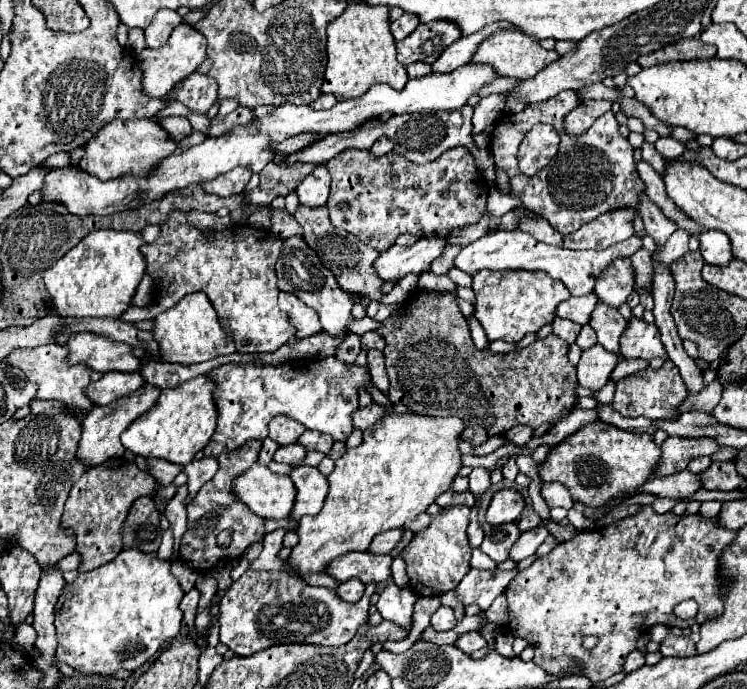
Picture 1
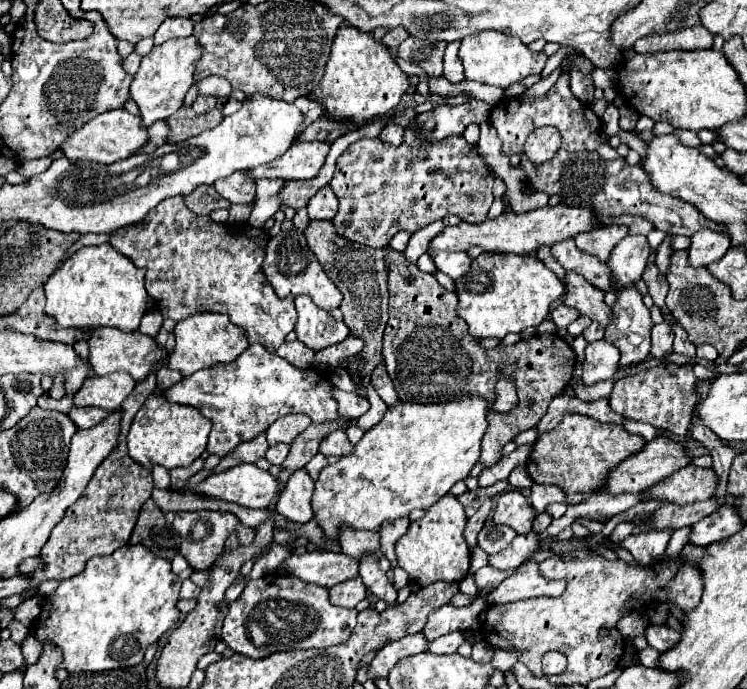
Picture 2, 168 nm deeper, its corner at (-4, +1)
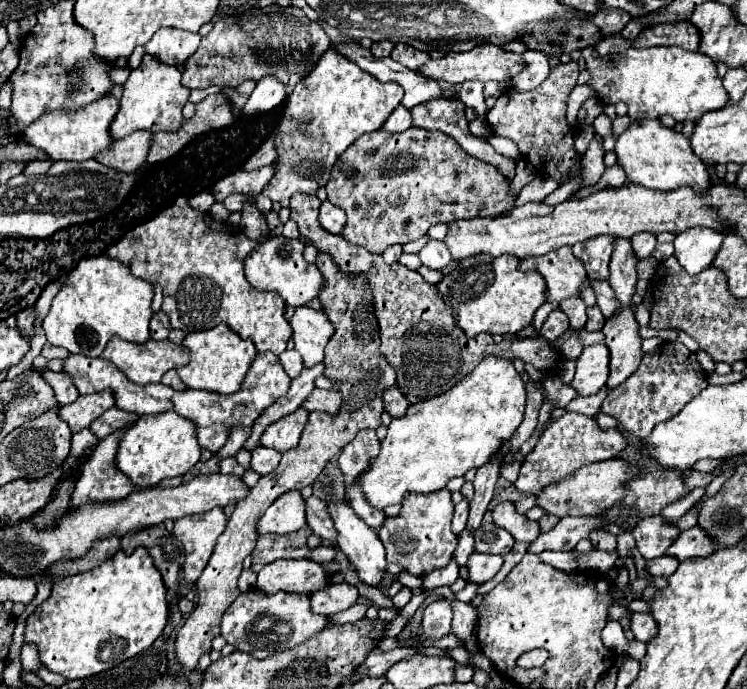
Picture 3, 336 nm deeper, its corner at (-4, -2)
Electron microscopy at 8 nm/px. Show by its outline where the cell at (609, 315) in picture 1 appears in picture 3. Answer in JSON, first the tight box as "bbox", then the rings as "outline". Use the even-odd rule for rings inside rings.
{"bbox":[519,246,587,302],"outline":[[[561,246],[555,254],[519,260],[521,270],[537,270],[547,282],[547,300],[561,302],[569,296],[579,296],[579,286],[587,280],[583,264],[571,254],[569,246]]]}

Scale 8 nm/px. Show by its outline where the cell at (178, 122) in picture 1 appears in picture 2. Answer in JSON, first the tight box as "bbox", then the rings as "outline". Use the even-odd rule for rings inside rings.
{"bbox":[143,121,169,151],"outline":[[[159,121],[159,123],[153,123],[149,127],[149,143],[143,147],[143,151],[151,151],[159,145],[163,145],[167,141],[167,135],[169,135],[169,129],[167,129],[167,121]]]}

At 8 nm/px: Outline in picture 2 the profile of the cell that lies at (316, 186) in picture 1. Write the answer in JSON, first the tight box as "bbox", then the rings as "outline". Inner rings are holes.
{"bbox":[307,185,337,219],"outline":[[[331,185],[321,187],[307,203],[311,219],[333,219],[337,213],[337,197],[331,191]]]}

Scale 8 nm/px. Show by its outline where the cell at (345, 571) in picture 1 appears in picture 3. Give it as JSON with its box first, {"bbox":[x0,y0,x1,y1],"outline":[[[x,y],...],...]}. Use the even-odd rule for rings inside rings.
{"bbox":[255,560,329,594],"outline":[[[275,560],[257,574],[255,588],[263,594],[275,592],[315,592],[325,588],[329,574],[313,560]]]}

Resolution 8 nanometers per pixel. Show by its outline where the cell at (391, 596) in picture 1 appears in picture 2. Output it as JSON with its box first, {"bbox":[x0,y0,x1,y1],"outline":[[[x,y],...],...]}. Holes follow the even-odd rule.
{"bbox":[359,555,397,605],"outline":[[[367,555],[367,557],[361,557],[359,561],[361,561],[359,573],[361,573],[361,579],[367,585],[367,589],[373,591],[387,605],[397,605],[397,589],[379,569],[379,559],[375,555]]]}

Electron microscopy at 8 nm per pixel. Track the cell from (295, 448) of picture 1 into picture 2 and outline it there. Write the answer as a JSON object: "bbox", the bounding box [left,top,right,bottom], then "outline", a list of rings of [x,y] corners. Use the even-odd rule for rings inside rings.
{"bbox":[267,445,289,465],"outline":[[[275,445],[275,447],[269,447],[269,451],[267,451],[267,461],[269,463],[273,463],[273,465],[281,465],[285,459],[287,459],[287,455],[289,455],[289,445]]]}

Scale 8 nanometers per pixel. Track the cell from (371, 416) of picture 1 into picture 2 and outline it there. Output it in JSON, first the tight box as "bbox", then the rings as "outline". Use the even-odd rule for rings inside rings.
{"bbox":[333,389,369,419],"outline":[[[335,389],[333,397],[339,405],[339,413],[349,419],[359,419],[361,415],[365,415],[369,411],[369,401],[359,397],[357,393],[345,393],[345,391]]]}

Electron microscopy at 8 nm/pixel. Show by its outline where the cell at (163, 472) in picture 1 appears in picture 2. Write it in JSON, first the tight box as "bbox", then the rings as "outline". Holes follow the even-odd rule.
{"bbox":[169,457,203,489],"outline":[[[199,457],[199,459],[195,459],[189,467],[177,467],[177,469],[171,469],[169,471],[169,477],[171,477],[171,489],[183,489],[183,485],[185,485],[185,481],[191,477],[191,475],[195,475],[197,471],[201,471],[201,467],[203,467],[203,459]]]}

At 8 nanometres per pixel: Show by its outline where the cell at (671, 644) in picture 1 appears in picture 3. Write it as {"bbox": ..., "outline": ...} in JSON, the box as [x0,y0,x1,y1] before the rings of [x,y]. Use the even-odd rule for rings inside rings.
{"bbox":[631,612,657,642],"outline":[[[635,612],[635,614],[631,614],[631,632],[633,632],[635,640],[647,642],[649,638],[653,638],[657,634],[657,624],[649,612]]]}

